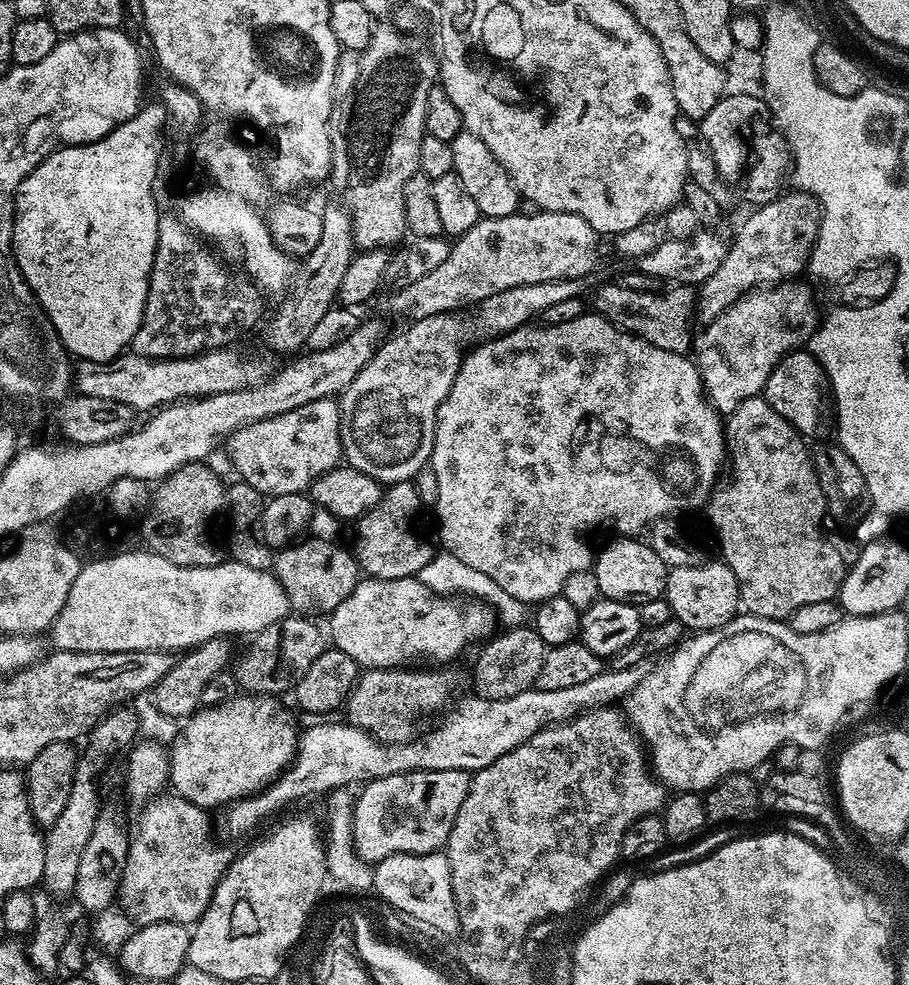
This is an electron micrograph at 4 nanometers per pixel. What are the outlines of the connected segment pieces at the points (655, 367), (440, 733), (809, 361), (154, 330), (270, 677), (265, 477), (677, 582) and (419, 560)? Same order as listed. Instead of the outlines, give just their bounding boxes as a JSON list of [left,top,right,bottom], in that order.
[[430,314,725,606],[222,668,642,836],[762,350,834,438],[131,215,262,360],[234,614,326,697],[227,398,344,498],[664,562,741,633],[354,480,434,580]]

